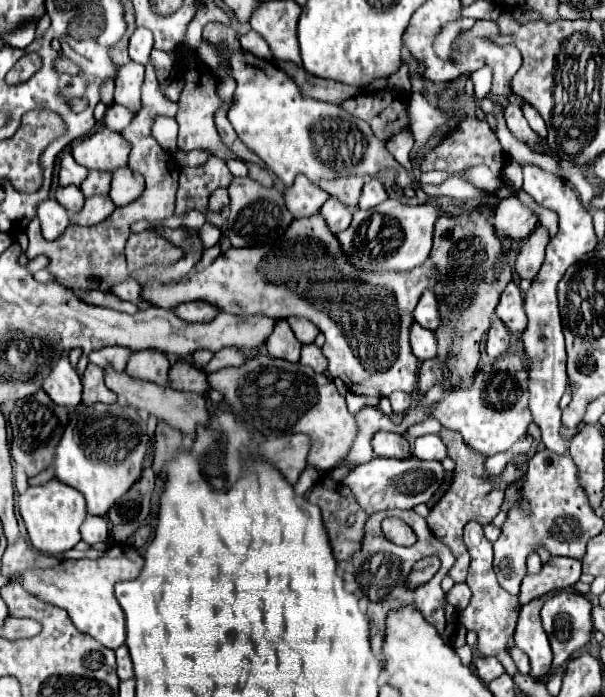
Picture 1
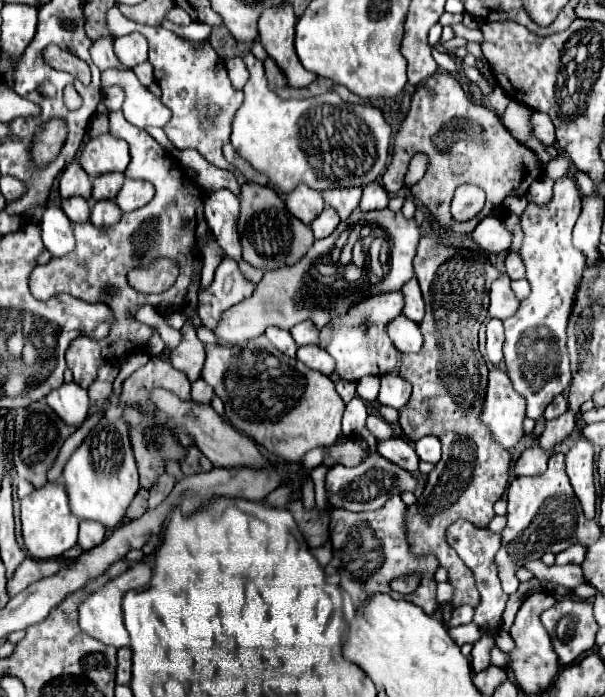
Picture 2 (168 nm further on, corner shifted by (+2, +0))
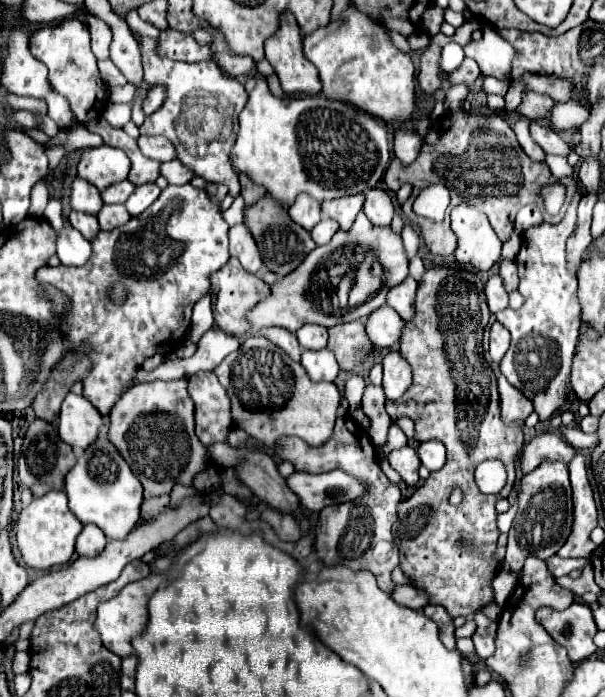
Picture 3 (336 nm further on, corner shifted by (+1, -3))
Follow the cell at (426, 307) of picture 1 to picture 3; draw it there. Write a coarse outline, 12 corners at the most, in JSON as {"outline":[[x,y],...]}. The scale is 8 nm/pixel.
{"outline":[[417,282],[391,288],[387,304],[405,322],[415,316]]}

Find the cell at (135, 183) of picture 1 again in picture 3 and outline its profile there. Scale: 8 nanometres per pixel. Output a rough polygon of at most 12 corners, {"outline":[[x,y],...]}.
{"outline":[[141,184],[125,202],[131,216],[139,216],[157,200],[155,184]]}

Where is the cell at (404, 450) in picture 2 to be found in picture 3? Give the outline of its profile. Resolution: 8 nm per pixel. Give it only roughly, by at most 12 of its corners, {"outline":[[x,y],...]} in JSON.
{"outline":[[413,446],[387,456],[407,486],[417,484],[421,462]]}

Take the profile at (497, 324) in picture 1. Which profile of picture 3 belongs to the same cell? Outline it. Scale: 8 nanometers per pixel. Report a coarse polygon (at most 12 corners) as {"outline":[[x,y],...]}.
{"outline":[[491,326],[489,344],[491,360],[501,362],[509,348],[509,332],[499,326]]}

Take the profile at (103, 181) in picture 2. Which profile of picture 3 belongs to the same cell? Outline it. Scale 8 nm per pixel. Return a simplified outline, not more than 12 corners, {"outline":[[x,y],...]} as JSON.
{"outline":[[129,180],[115,182],[101,192],[105,204],[121,204],[135,186]]}

